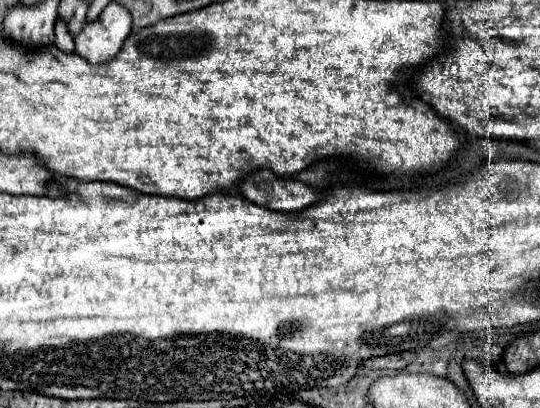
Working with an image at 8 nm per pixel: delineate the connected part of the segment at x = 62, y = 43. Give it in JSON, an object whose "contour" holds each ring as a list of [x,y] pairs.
{"contour":[[[56,24],[56,46],[62,52],[74,52],[74,40],[68,36],[68,28],[62,24]]]}

